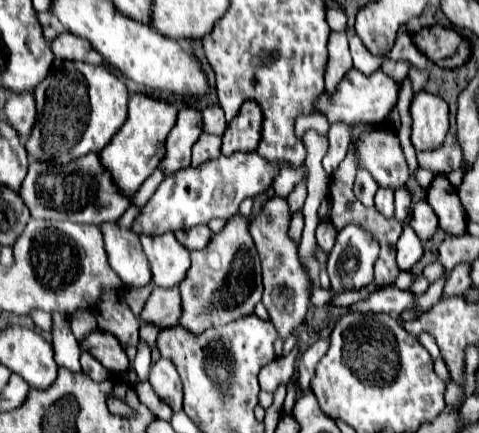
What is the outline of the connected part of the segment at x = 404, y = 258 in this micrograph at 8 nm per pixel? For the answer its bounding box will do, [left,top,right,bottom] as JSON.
[396,226,422,272]

